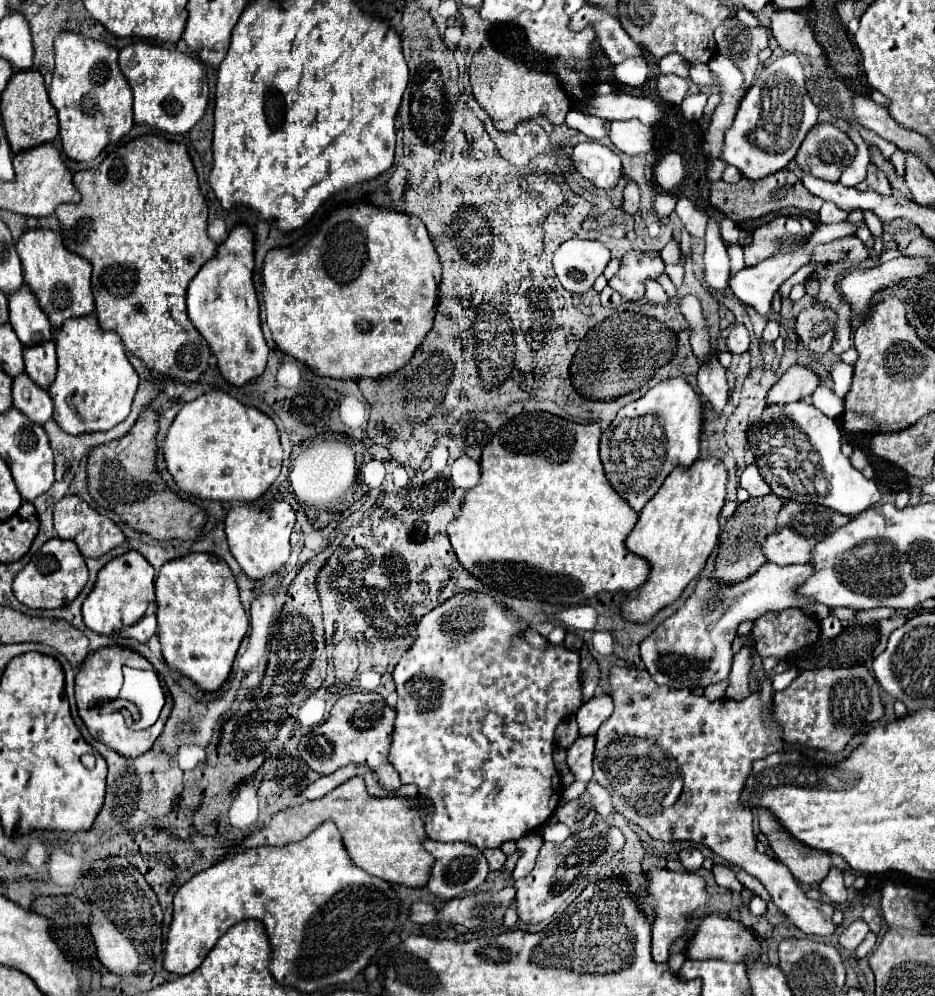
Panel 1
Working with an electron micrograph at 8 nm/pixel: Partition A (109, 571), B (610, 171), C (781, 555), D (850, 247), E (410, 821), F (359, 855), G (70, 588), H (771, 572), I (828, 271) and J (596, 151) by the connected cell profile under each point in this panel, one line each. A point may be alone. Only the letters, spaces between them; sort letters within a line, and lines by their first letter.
A
B J
C
D I
E F
G
H

